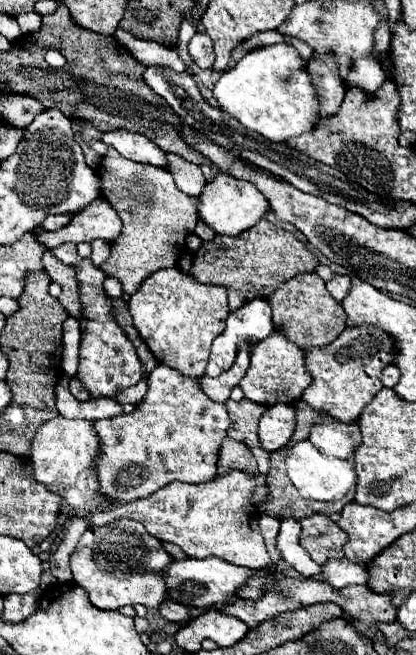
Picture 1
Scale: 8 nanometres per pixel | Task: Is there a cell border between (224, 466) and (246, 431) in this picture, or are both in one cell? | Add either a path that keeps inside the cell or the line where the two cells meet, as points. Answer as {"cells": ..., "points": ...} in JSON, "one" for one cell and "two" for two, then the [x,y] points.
{"cells":"two","points":[[226,437],[243,442],[251,450],[257,461],[260,473]]}

